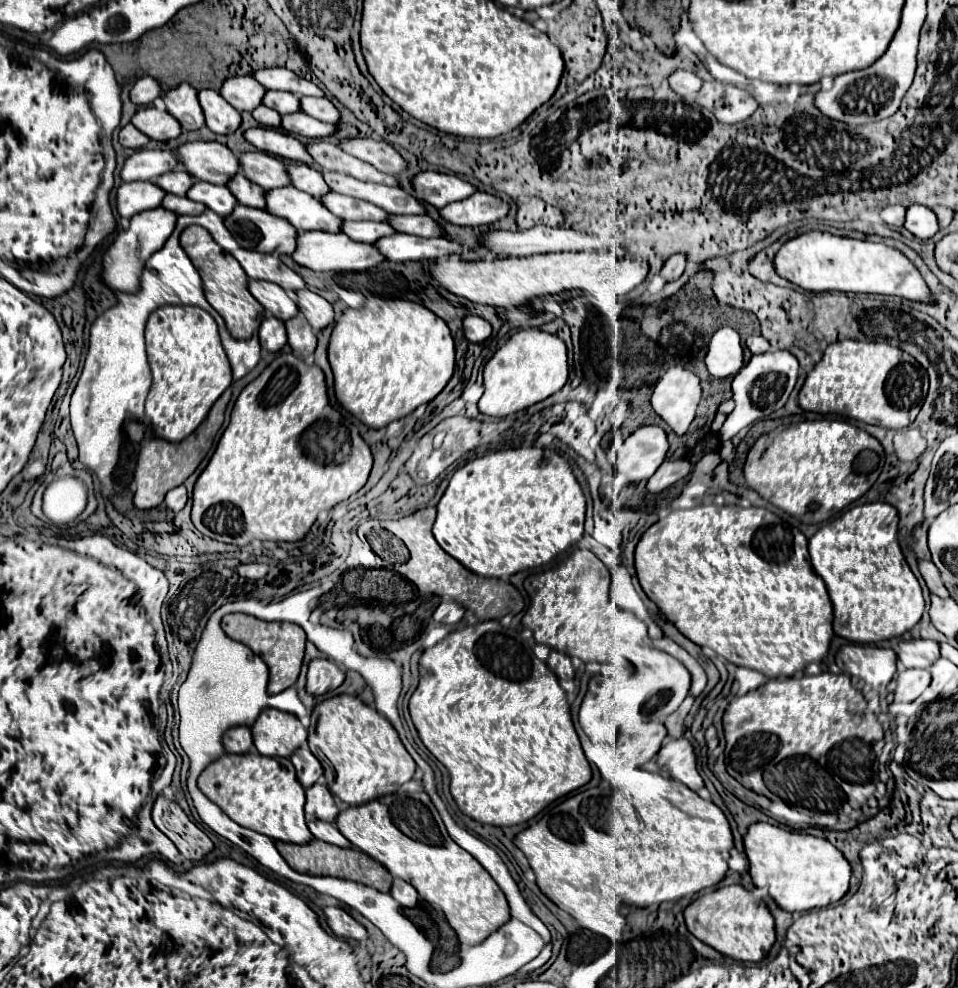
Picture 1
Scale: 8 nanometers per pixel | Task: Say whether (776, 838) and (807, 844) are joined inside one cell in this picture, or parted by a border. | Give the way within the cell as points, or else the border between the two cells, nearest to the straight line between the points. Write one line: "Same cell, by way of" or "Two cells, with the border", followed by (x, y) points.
Same cell, by way of (800, 856)

